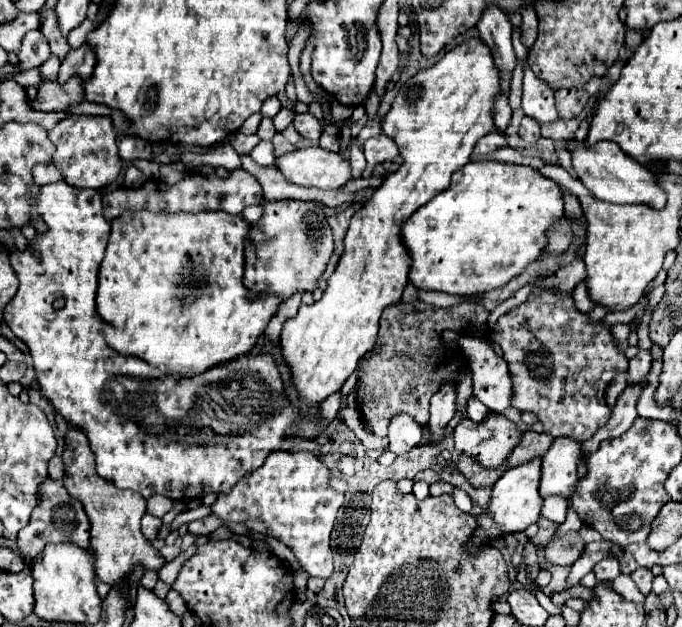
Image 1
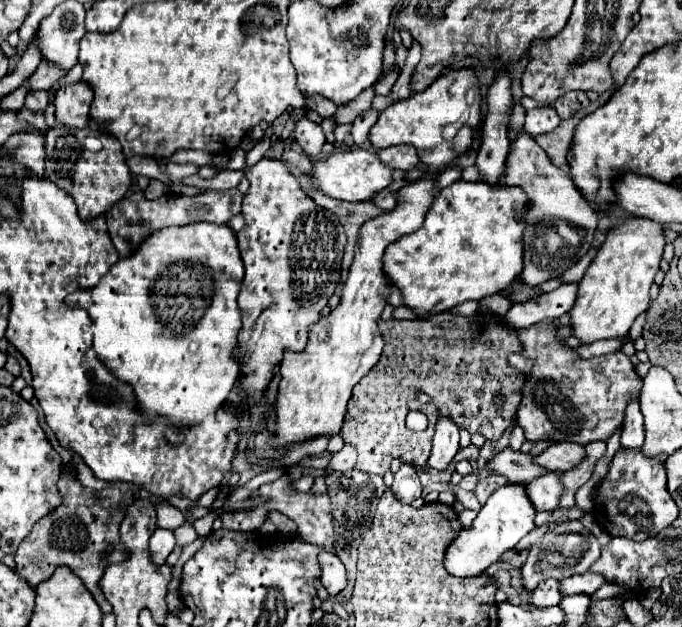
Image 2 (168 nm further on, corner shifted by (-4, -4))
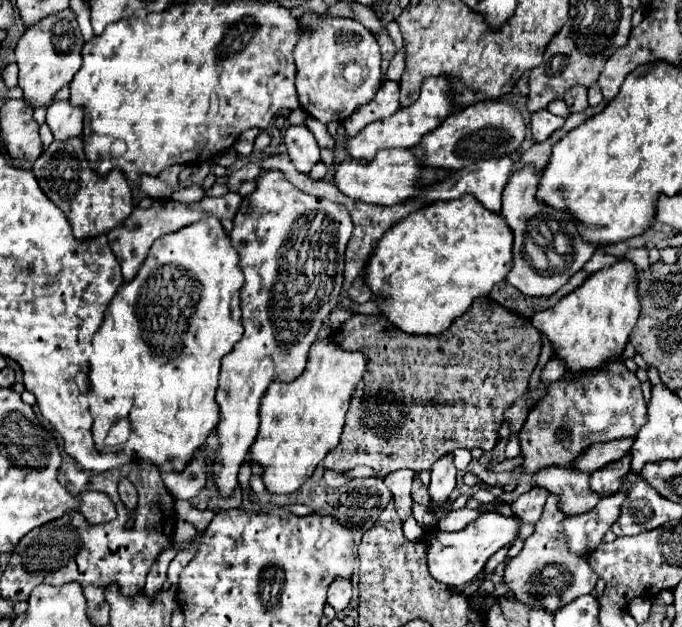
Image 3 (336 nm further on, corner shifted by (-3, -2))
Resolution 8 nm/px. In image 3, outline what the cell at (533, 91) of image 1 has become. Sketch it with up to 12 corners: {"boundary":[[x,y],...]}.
{"boundary":[[547,109],[531,113],[531,133],[535,141],[547,139],[565,119]]}

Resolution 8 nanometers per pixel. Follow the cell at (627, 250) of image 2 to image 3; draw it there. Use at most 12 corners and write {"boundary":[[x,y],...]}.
{"boundary":[[639,269],[591,273],[531,323],[571,373],[623,353]]}

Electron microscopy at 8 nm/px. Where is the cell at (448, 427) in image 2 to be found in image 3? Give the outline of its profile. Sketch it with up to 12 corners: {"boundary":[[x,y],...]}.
{"boundary":[[453,453],[431,467],[429,495],[437,505],[455,489]]}

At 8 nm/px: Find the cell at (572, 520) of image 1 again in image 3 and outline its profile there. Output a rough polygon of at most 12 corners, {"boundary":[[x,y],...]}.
{"boundary":[[543,487],[517,497],[513,513],[537,523],[549,491]]}

